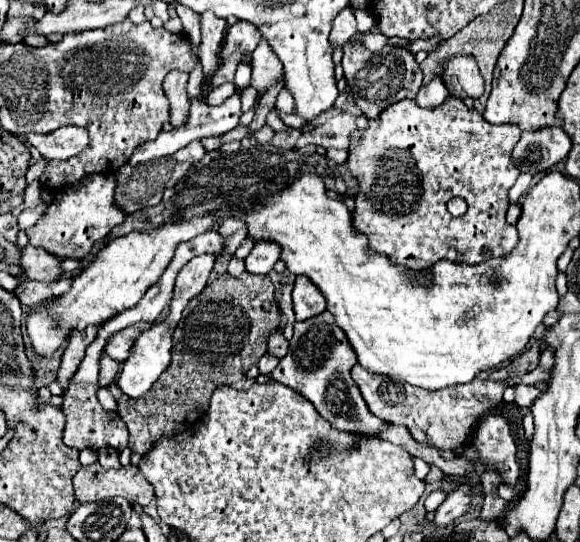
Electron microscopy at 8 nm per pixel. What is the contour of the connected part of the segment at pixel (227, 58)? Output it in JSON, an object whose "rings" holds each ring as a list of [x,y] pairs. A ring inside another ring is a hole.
{"rings":[[[237,22],[229,26],[225,44],[221,48],[221,66],[213,74],[213,80],[209,80],[209,86],[221,86],[223,82],[231,82],[235,78],[237,66],[245,60],[245,56],[253,54],[253,50],[259,46],[261,34],[253,24]]]}

